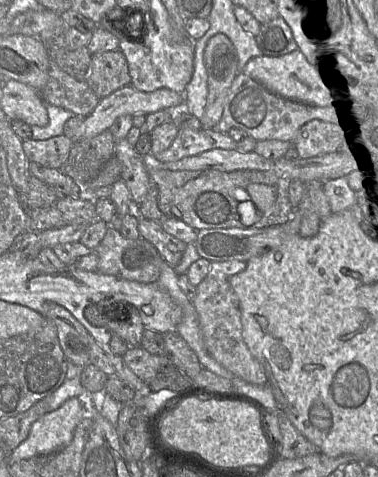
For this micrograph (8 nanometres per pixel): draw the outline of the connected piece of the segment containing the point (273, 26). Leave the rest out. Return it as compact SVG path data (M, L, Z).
M281 18L262 24L255 40L264 56L279 57L297 51L290 29Z

